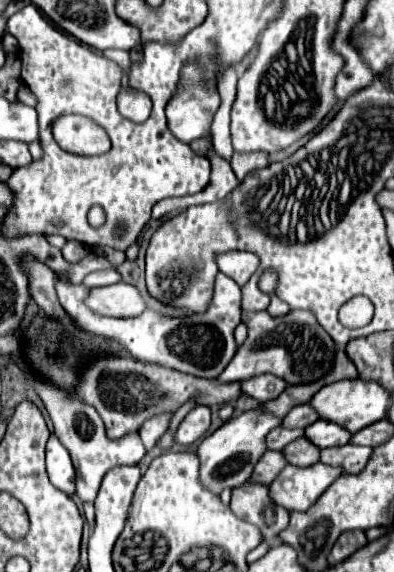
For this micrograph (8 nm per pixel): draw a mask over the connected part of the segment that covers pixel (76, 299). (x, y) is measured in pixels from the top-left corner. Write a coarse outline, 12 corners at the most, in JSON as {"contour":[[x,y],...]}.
{"contour":[[219,273],[209,311],[115,319],[89,289],[55,283],[63,309],[139,361],[215,379],[237,353],[241,289]]}

